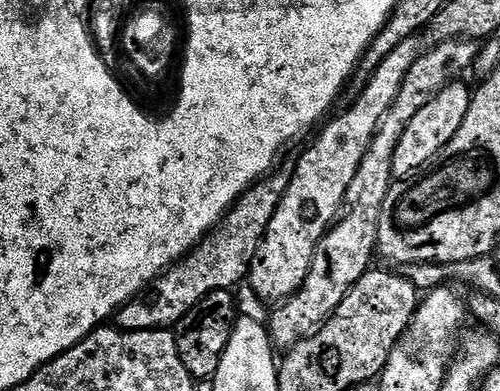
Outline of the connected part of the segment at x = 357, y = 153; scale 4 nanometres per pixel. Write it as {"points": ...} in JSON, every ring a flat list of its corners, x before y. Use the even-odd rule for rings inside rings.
{"points":[[390,68,377,69,365,78,362,94,339,117,331,116,321,126,322,134,314,146,292,169,288,191,284,191,284,199,280,199,280,207,276,207,276,215,272,215,272,223,268,223,268,231,248,270,248,282,260,300,281,303,302,288,320,239,339,216,348,187,356,179,356,171,364,163,384,115,388,115,396,95,400,95,400,87,404,87,405,68]]}

